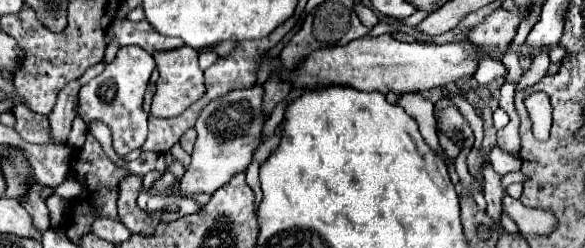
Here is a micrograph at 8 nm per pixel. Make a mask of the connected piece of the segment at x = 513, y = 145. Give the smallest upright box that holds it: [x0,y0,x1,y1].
[498,114,520,158]

